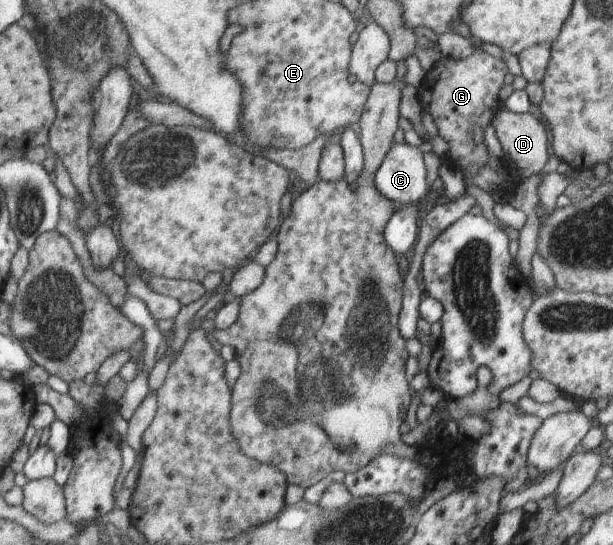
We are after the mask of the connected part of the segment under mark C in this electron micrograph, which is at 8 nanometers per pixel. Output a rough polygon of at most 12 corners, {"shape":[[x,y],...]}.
{"shape":[[392,143],[374,173],[390,202],[419,201],[429,189],[422,152]]}

